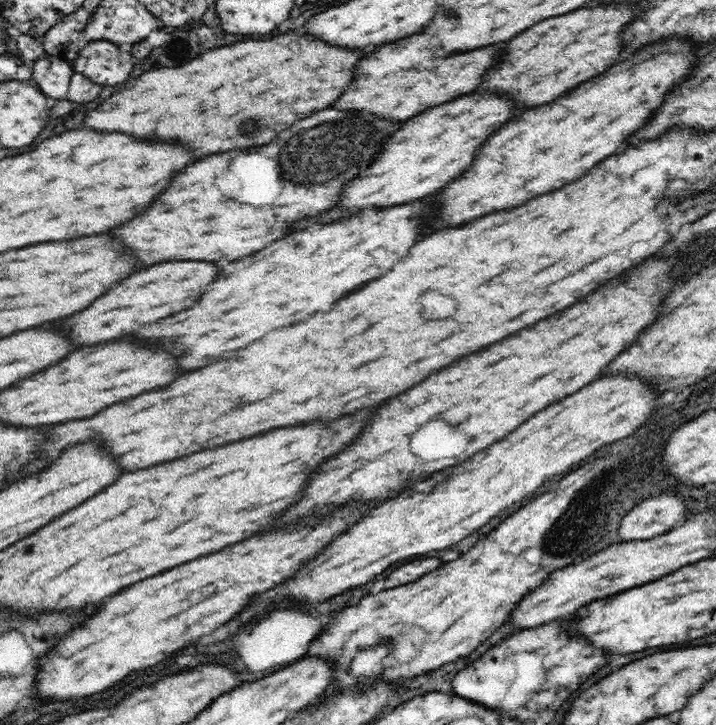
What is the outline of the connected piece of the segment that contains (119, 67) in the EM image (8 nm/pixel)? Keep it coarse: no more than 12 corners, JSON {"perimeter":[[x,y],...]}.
{"perimeter":[[92,40],[72,65],[92,82],[114,86],[134,68],[128,48]]}

